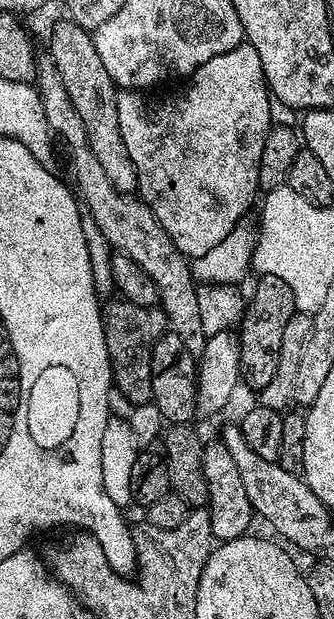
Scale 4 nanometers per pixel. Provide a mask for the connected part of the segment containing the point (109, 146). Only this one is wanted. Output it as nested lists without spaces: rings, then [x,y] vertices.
[[[72,20],[57,22],[49,34],[47,53],[53,57],[55,68],[59,68],[59,76],[63,78],[63,88],[67,88],[67,96],[79,112],[79,120],[83,120],[85,141],[89,150],[99,160],[103,172],[107,172],[107,180],[119,188],[119,192],[133,194],[137,188],[135,164],[131,164],[131,156],[127,156],[127,144],[123,144],[123,136],[119,132],[119,116],[117,115],[117,95],[119,88],[111,80],[99,52],[95,49],[95,40],[90,31],[83,29]]]

